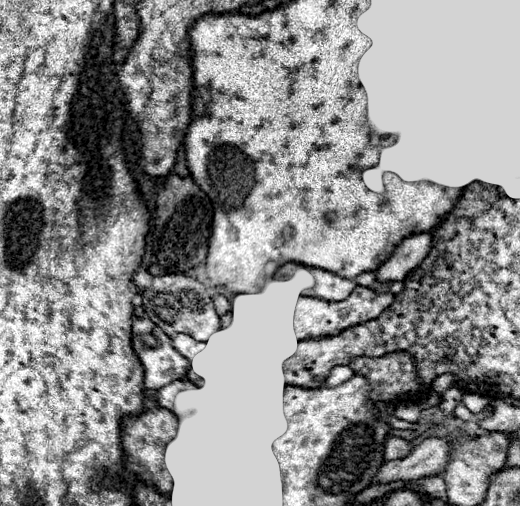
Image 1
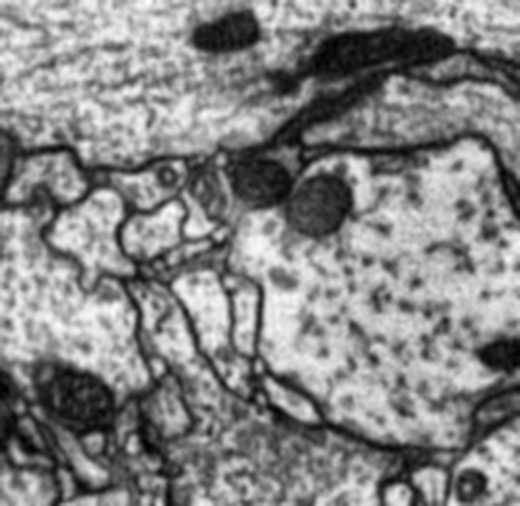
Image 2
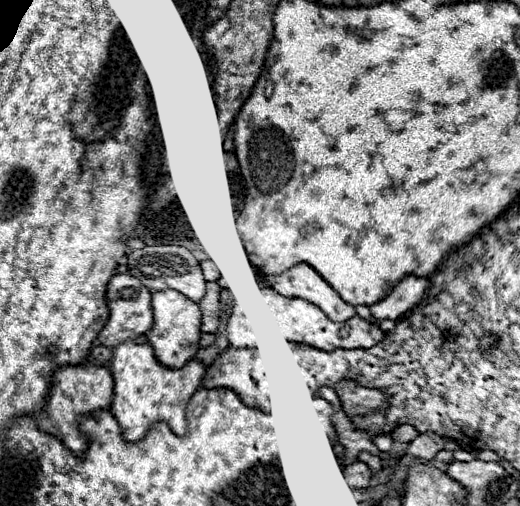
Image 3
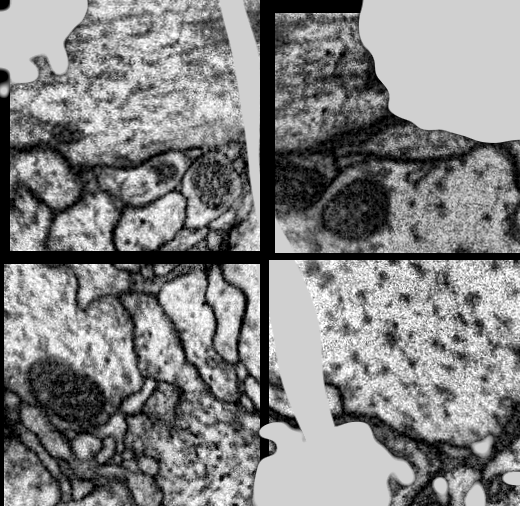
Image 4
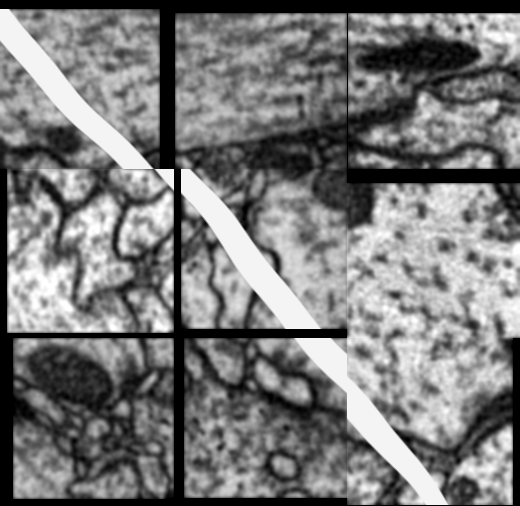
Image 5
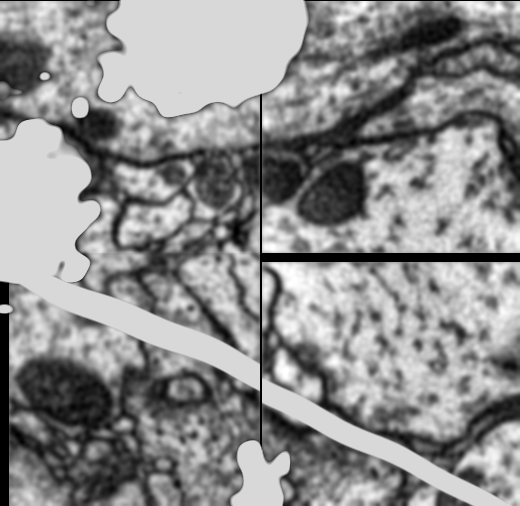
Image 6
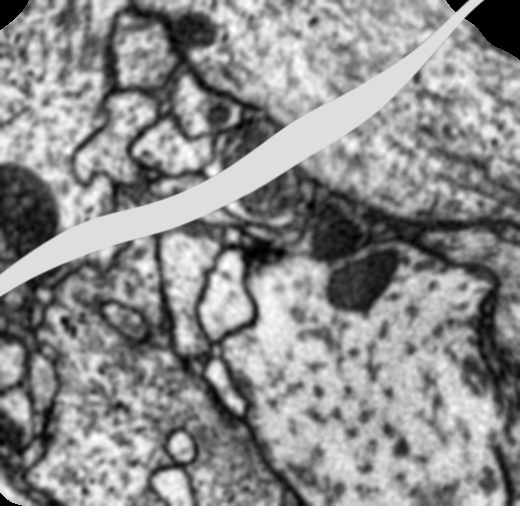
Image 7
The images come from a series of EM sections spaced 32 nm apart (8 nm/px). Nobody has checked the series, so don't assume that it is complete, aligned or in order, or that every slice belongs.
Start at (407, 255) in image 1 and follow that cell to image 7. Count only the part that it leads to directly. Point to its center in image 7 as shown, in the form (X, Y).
(217, 375)

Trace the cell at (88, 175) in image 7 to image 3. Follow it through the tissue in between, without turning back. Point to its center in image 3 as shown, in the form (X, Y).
(142, 393)

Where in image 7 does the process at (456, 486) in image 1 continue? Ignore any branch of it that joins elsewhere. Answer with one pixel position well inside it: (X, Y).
(0, 361)

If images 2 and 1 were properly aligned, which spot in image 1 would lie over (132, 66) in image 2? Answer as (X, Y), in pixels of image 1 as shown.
(32, 333)

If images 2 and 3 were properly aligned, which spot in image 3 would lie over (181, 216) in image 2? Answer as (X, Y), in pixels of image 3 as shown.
(174, 296)

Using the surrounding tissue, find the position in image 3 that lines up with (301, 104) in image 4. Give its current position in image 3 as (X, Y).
(96, 186)

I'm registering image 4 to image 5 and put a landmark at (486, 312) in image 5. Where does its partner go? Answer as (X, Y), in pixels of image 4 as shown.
(492, 311)

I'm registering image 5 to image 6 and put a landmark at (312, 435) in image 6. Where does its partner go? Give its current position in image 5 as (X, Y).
(317, 410)

